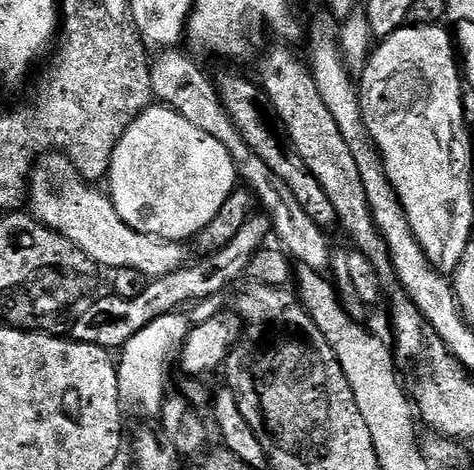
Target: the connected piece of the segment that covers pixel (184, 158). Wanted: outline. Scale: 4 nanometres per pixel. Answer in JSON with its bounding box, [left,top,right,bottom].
[109,107,236,242]

